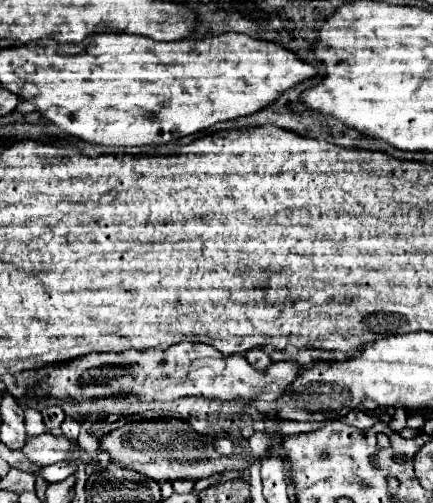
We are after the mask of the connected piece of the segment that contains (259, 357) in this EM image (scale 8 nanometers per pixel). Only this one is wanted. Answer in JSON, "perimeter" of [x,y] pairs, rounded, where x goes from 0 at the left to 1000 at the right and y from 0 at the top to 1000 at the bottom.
{"perimeter":[[[582,692],[582,696],[573,696],[568,700],[568,712],[573,712],[573,720],[587,728],[587,732],[596,732],[596,736],[610,736],[628,716],[624,716],[624,708],[610,700],[610,692]]]}

